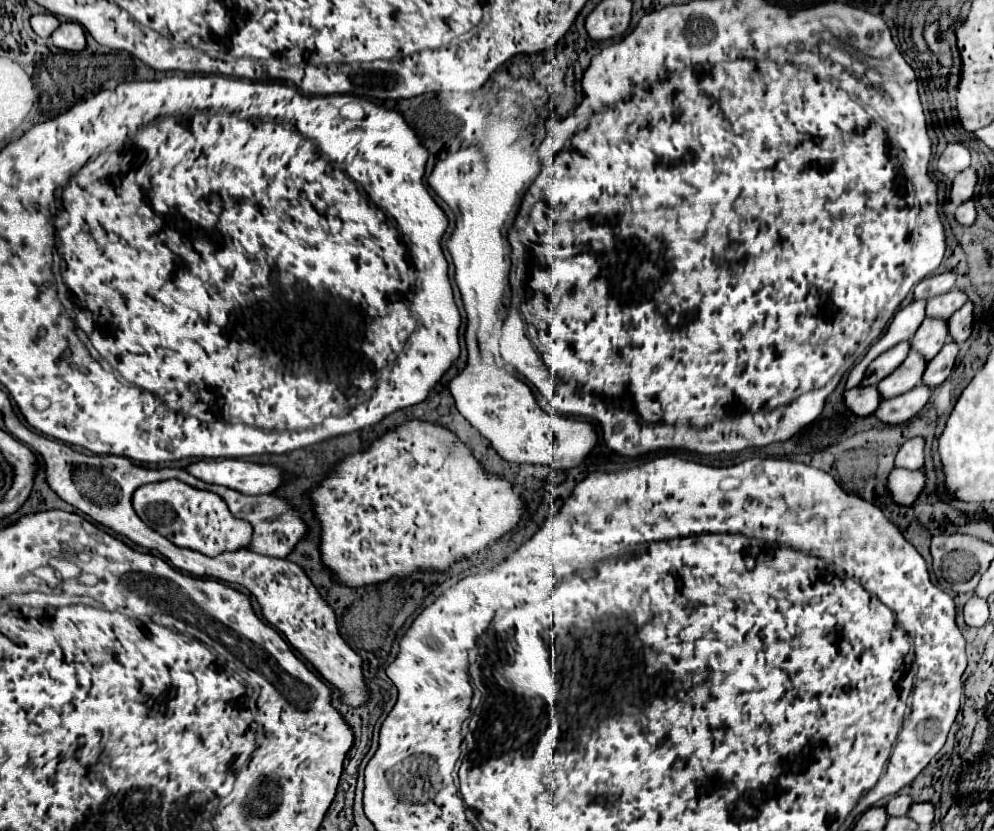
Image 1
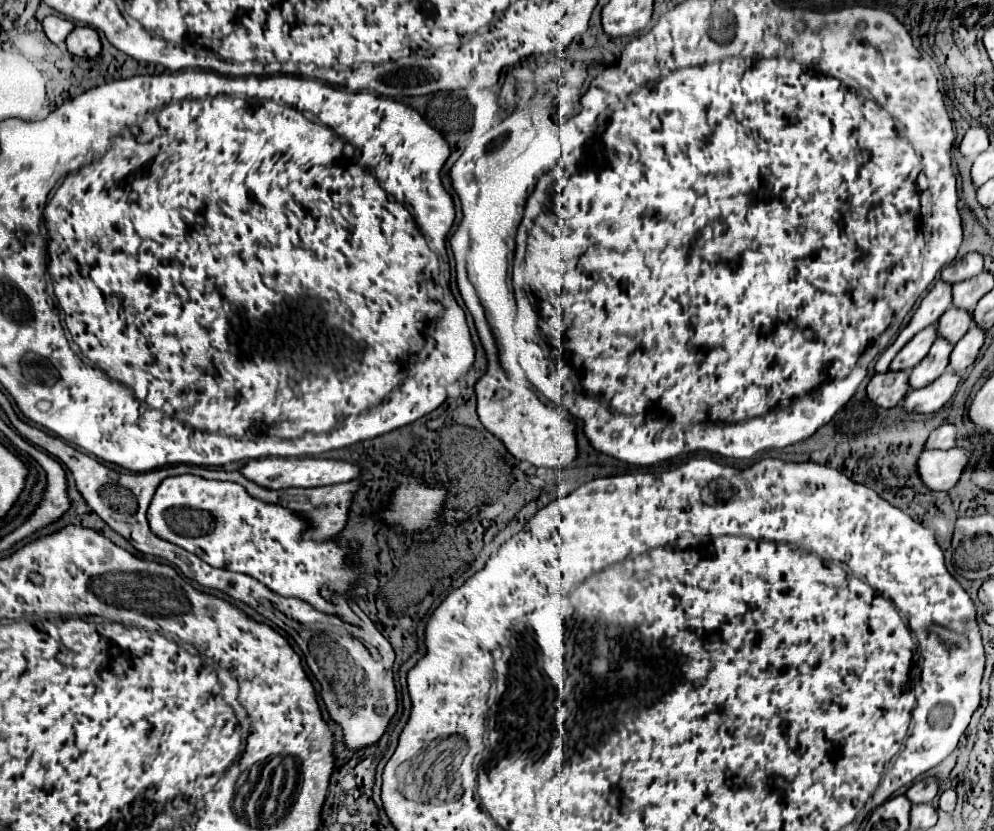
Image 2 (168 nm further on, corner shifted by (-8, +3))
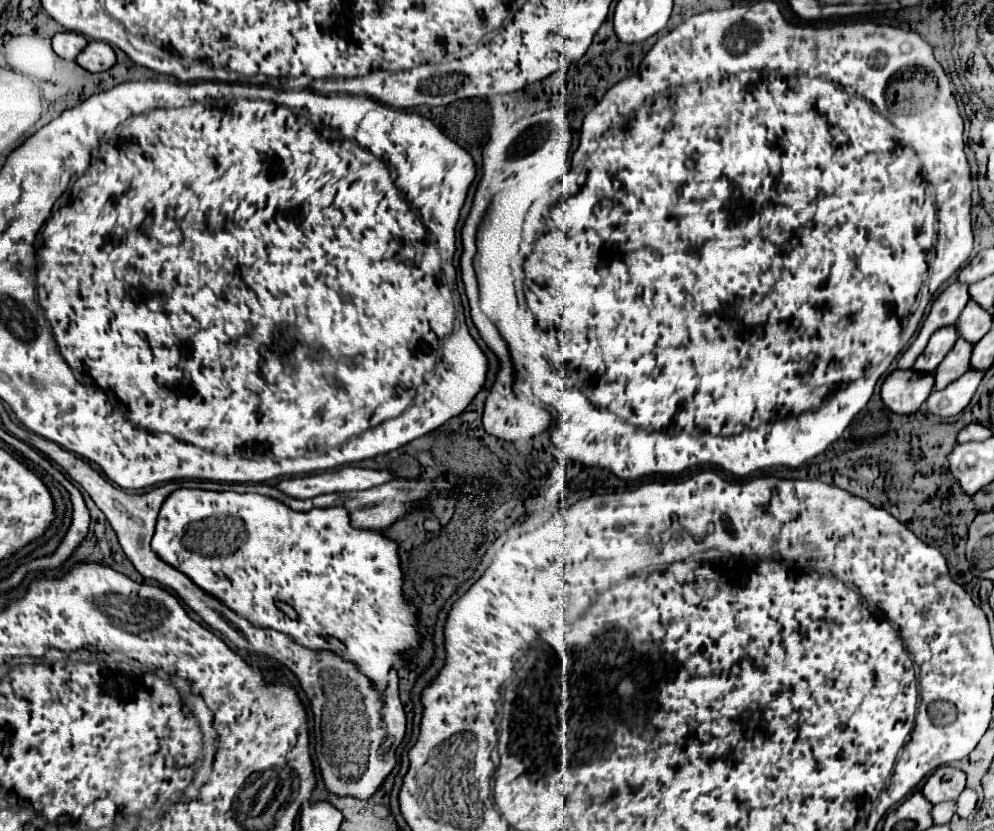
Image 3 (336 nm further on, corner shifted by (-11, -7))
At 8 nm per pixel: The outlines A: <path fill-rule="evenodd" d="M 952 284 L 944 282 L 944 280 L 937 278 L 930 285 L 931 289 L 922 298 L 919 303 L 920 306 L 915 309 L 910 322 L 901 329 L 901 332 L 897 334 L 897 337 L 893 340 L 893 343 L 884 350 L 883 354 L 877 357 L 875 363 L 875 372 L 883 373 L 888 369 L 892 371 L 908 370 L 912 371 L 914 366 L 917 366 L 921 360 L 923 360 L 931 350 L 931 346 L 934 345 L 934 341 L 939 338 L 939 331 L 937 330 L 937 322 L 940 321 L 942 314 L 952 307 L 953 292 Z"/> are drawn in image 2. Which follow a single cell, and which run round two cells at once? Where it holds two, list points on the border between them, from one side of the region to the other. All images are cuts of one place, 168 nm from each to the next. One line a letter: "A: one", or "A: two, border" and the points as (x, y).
A: two, border (936, 325), (927, 325), (918, 331), (894, 356), (889, 365), (890, 368)

